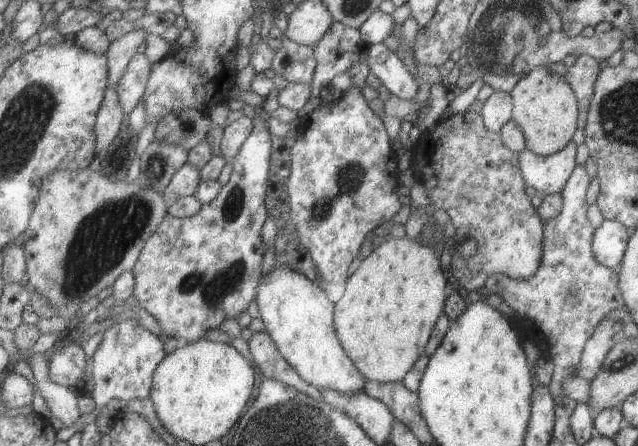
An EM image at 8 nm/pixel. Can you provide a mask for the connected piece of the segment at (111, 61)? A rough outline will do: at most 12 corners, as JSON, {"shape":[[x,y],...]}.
{"shape":[[134,29],[109,43],[104,56],[114,90],[128,61],[144,42]]}

